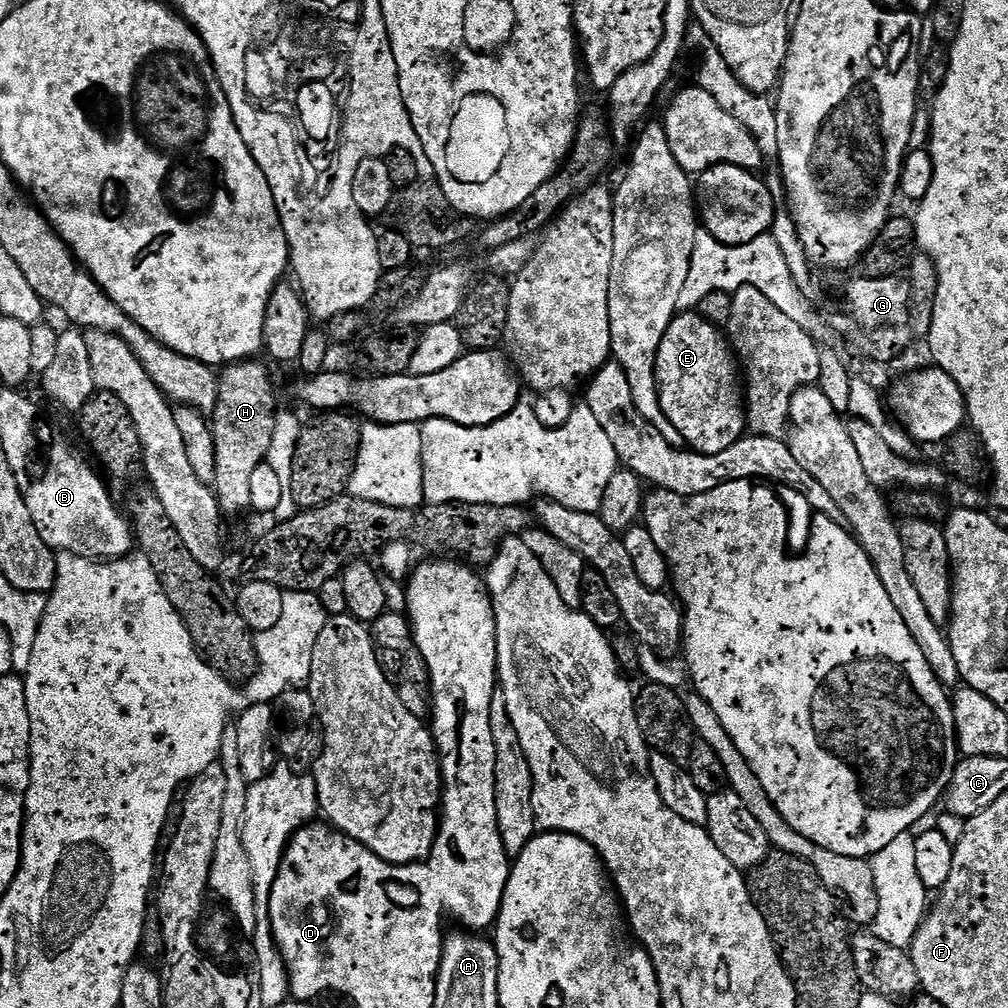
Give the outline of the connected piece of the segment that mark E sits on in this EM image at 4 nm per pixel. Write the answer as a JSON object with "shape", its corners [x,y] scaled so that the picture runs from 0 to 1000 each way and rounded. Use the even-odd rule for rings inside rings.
{"shape":[[[679,308],[668,315],[654,340],[650,369],[658,410],[686,447],[716,450],[739,433],[742,415],[735,362],[721,332],[693,309]]]}

